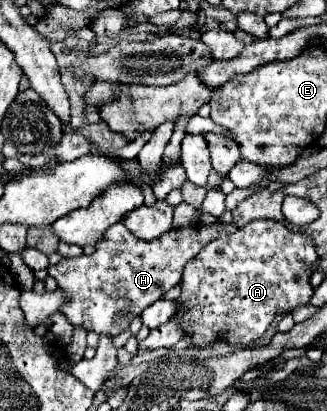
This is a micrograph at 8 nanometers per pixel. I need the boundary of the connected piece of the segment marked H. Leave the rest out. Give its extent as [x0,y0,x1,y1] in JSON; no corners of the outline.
[48,222,236,336]

